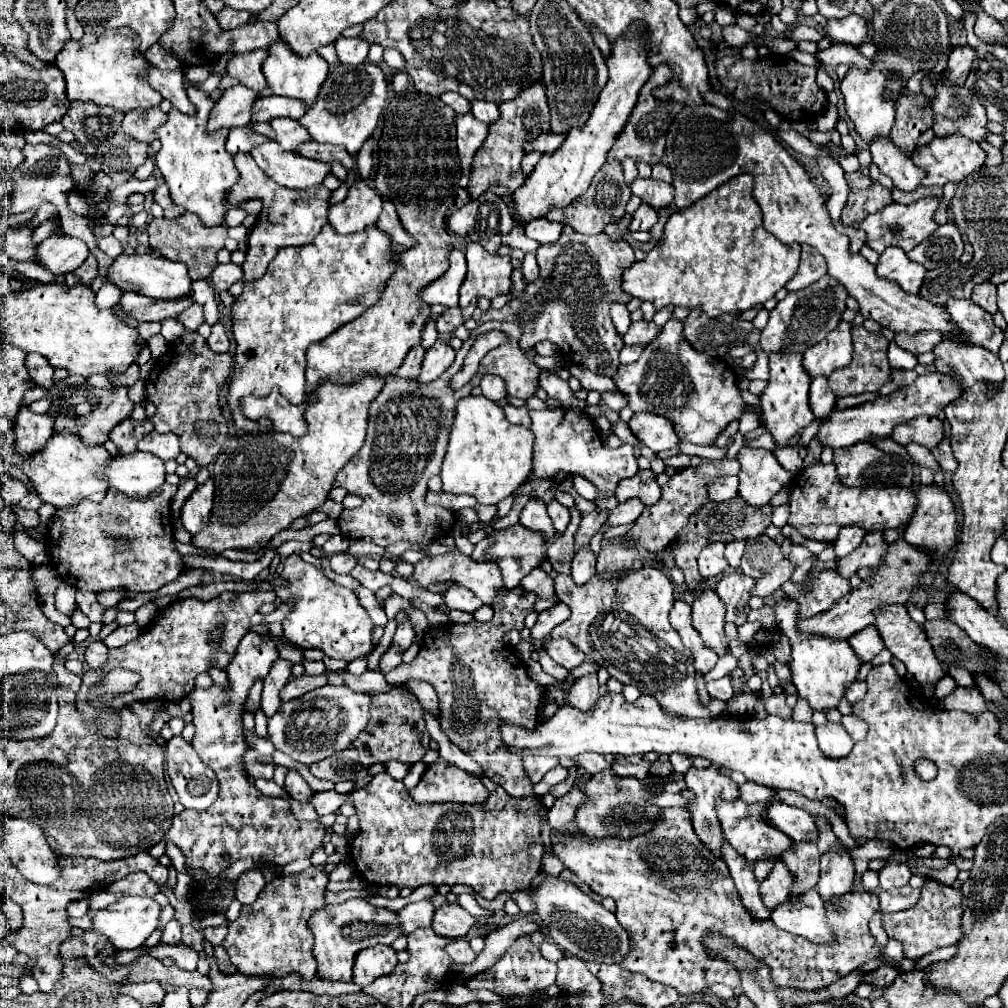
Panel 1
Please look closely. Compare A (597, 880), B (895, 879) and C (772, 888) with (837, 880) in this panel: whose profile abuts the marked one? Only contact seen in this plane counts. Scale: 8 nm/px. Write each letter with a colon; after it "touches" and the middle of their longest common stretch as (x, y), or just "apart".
A: touches (838, 896)
B: apart
C: apart

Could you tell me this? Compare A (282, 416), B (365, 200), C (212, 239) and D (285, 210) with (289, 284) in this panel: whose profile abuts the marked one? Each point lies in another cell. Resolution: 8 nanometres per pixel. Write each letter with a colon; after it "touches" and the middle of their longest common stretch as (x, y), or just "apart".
A: touches (265, 395)
B: touches (349, 232)
C: apart
D: touches (286, 246)

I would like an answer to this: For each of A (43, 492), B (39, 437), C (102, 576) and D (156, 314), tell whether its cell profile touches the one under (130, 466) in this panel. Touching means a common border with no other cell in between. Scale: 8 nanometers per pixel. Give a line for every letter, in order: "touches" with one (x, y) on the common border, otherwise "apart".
A: touches (102, 471)
B: apart
C: touches (135, 497)
D: apart

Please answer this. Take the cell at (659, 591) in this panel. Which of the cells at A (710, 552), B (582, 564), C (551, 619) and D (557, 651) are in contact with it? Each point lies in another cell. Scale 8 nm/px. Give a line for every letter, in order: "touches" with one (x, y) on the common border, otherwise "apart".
A: apart
B: touches (580, 584)
C: touches (565, 619)
D: touches (572, 643)

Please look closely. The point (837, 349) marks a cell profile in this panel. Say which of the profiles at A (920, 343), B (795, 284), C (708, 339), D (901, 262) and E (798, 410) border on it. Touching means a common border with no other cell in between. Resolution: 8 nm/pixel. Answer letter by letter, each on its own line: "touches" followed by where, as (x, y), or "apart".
A: apart
B: apart
C: apart
D: apart
E: touches (805, 367)

